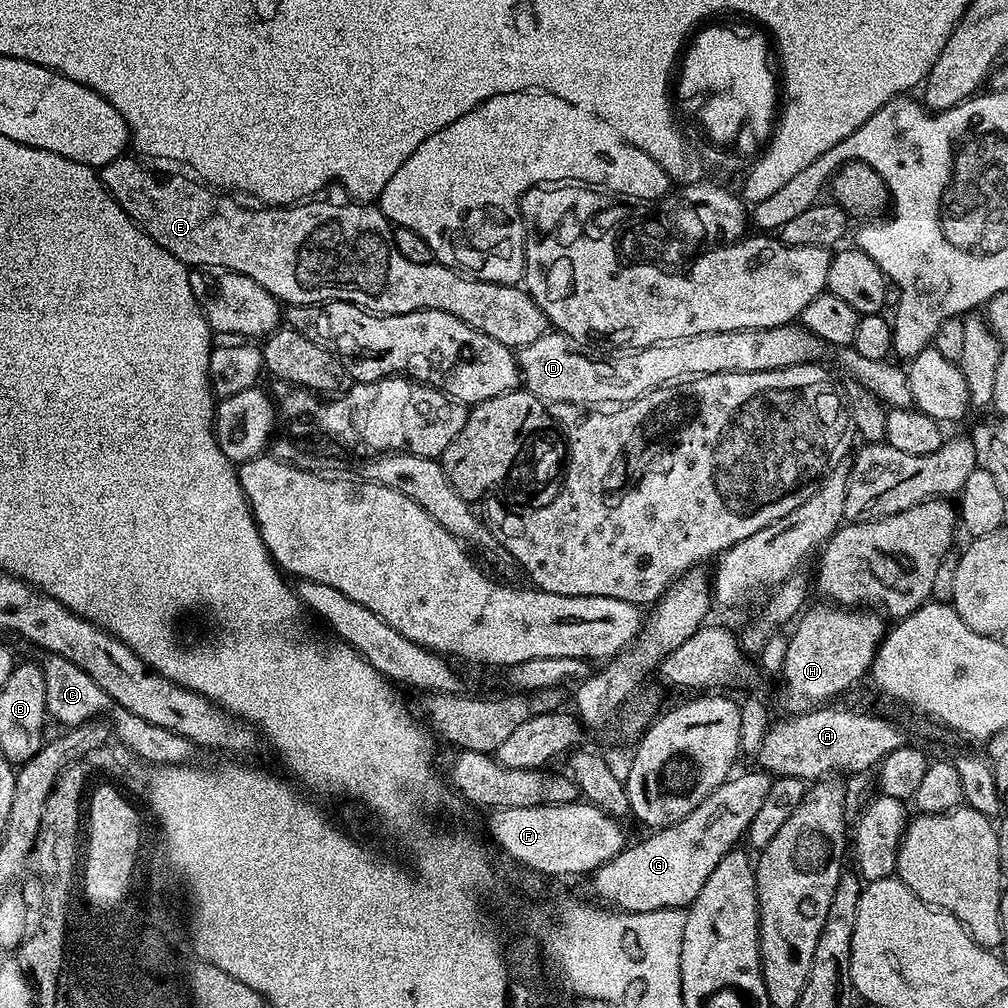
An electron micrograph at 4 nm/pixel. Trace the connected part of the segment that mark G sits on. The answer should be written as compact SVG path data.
M763 770L755 771L740 775L737 773L729 777L722 786L716 787L693 812L686 814L686 818L671 824L668 828L649 831L648 837L638 841L637 844L629 843L612 861L606 862L591 873L593 894L600 900L609 900L616 907L613 909L620 912L653 912L663 908L687 909L688 905L694 902L694 898L698 898L698 890L706 886L706 879L710 878L710 873L718 866L718 862L725 854L733 851L739 839L743 839L748 826L771 788L773 781L771 775Z

